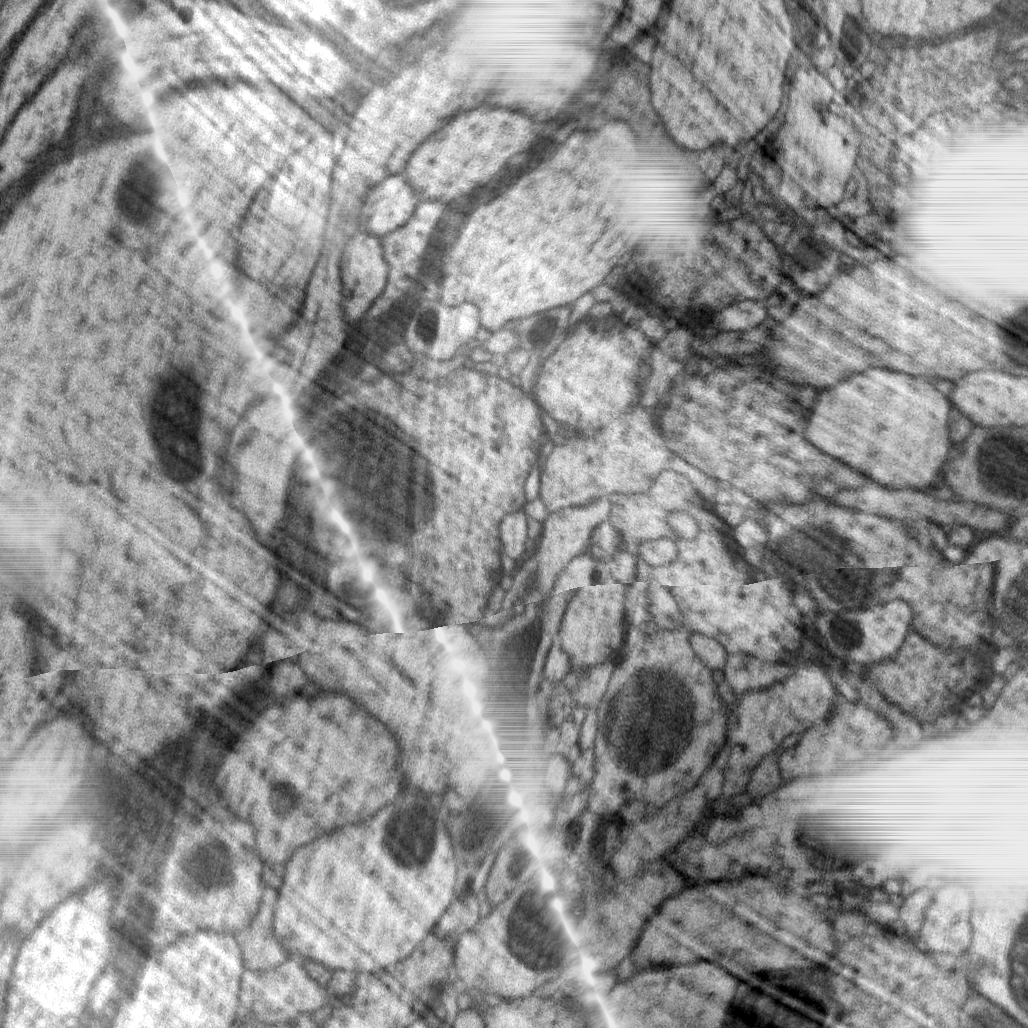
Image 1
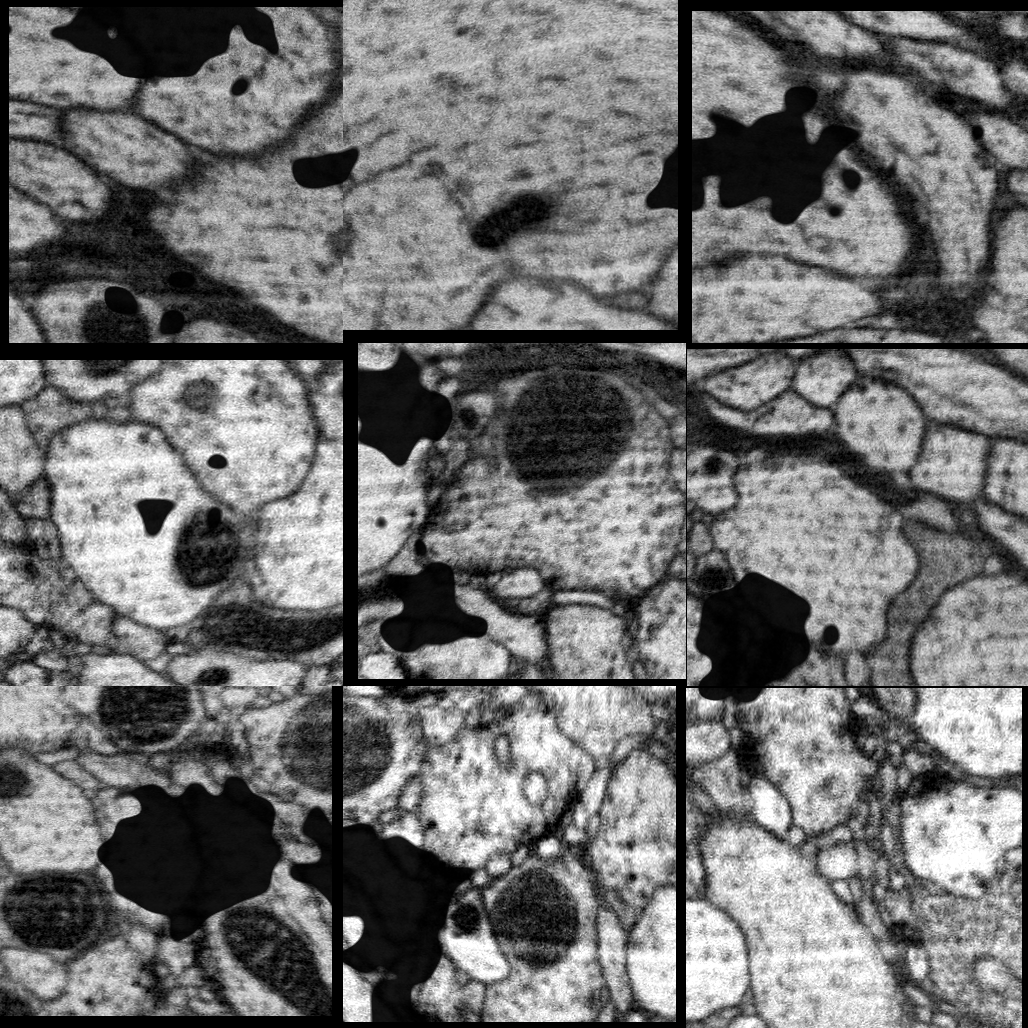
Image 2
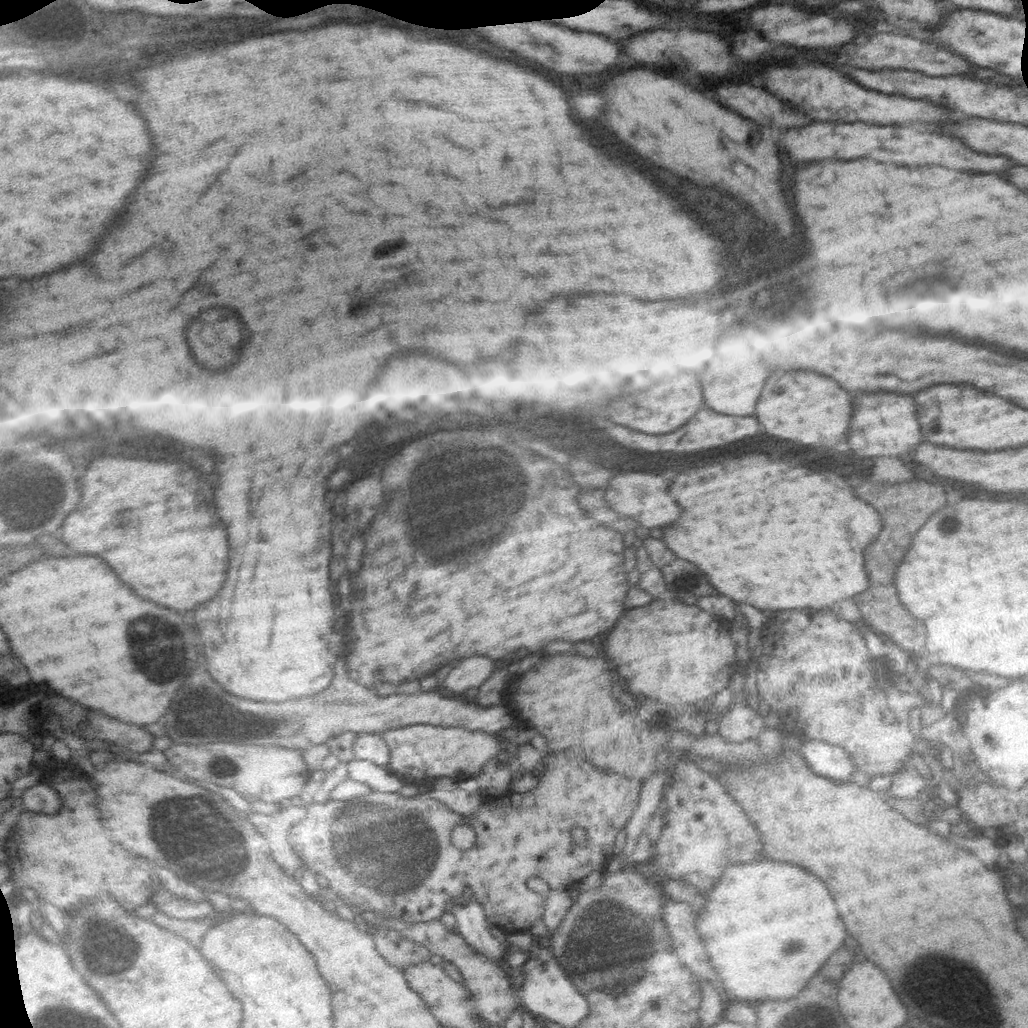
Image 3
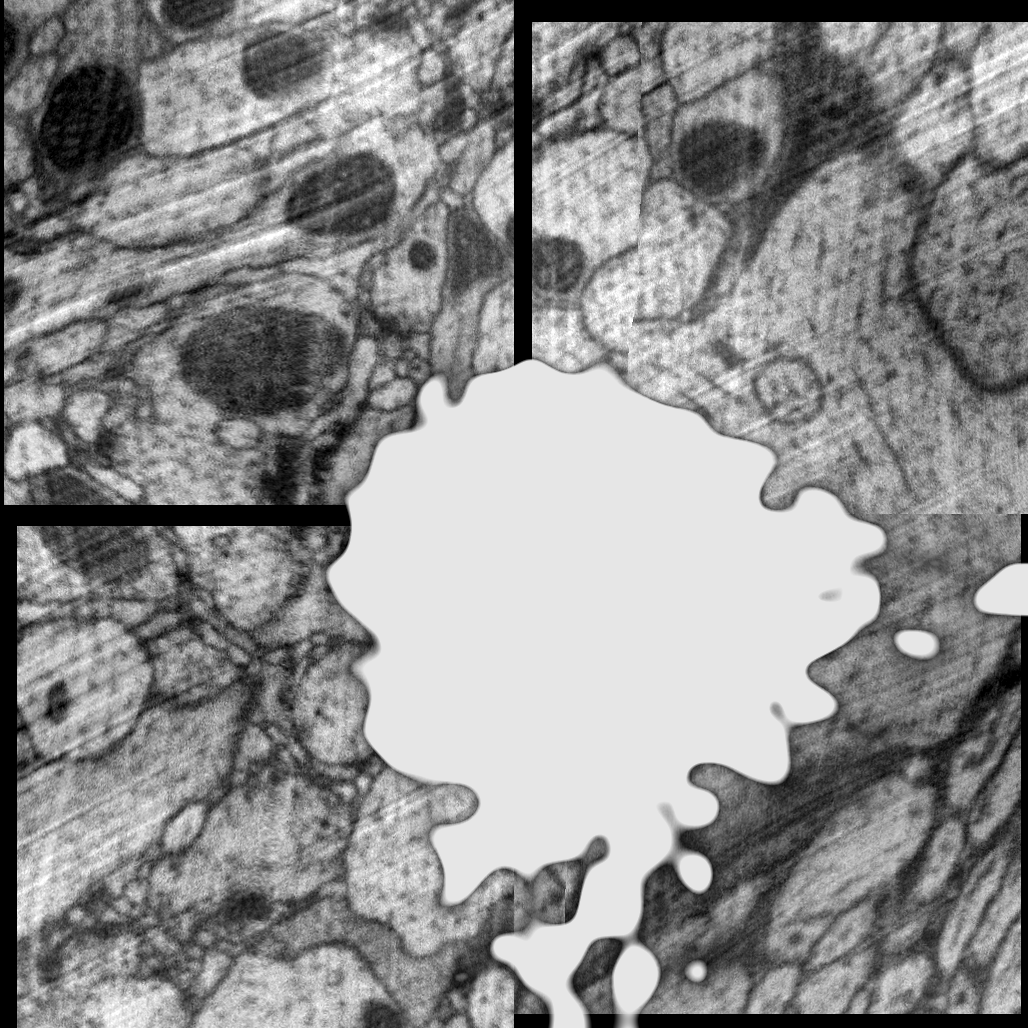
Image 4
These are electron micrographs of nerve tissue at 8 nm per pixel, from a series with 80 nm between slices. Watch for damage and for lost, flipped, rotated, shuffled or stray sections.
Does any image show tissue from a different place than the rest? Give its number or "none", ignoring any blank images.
none

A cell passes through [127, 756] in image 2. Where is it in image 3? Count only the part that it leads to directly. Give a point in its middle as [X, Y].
[166, 901]

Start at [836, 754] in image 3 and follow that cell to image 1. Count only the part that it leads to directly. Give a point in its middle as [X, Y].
[744, 315]

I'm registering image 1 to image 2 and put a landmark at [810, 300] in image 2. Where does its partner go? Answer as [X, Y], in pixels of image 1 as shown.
[288, 206]

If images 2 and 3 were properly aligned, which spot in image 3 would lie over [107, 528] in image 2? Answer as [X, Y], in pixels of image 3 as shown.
[68, 646]

